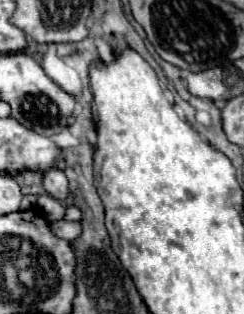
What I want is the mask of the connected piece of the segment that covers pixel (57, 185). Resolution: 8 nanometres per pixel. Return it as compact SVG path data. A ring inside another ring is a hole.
M61 169L45 171L41 183L43 183L43 189L55 199L65 199L69 195L69 183L67 183L67 177Z

